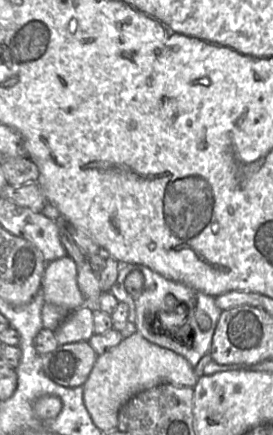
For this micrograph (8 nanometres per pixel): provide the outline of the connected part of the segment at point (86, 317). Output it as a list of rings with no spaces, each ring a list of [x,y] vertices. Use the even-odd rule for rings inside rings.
[[[83,306],[73,311],[54,331],[58,345],[88,341],[93,332],[94,308]]]

